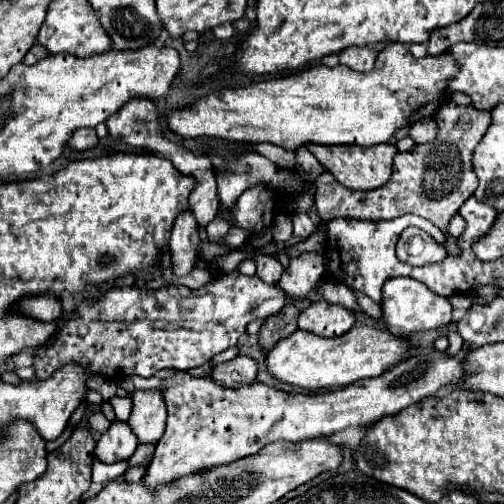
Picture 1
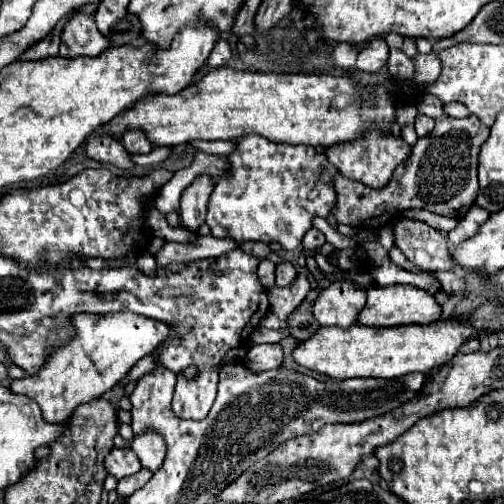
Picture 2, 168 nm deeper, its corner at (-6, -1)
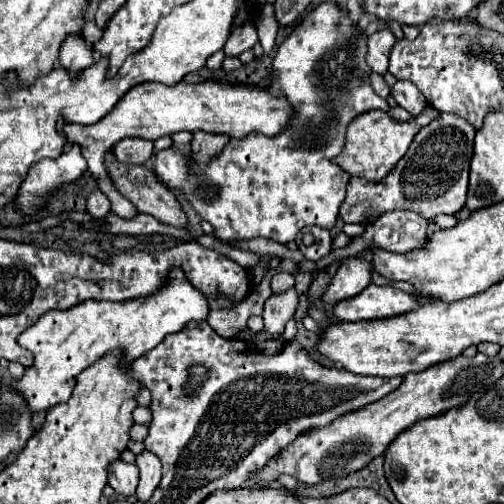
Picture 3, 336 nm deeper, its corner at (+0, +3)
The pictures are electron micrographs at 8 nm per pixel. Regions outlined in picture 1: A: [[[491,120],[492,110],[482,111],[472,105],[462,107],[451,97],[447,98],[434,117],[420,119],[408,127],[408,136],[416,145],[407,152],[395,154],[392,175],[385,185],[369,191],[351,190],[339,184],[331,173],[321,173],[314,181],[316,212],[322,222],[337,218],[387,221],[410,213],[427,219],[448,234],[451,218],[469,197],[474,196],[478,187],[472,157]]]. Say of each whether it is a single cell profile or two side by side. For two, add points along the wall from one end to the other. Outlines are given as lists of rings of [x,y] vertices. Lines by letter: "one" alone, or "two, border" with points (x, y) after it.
A: two, border (434, 117), (433, 119), (437, 123), (436, 136), (428, 142), (416, 144)

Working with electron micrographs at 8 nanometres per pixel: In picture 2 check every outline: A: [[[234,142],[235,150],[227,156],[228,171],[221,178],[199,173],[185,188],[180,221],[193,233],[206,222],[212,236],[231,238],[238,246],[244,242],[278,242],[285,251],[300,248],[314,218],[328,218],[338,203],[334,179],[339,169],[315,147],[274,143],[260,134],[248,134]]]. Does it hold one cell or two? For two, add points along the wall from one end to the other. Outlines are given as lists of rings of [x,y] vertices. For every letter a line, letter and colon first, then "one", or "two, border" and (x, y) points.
A: two, border (216, 179), (207, 202), (206, 221)

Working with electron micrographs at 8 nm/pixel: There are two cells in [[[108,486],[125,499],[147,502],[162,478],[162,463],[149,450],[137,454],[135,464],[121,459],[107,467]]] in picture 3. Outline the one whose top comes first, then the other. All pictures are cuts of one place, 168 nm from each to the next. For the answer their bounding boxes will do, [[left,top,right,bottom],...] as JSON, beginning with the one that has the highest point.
[[135,450,162,502],[107,459,140,500]]

